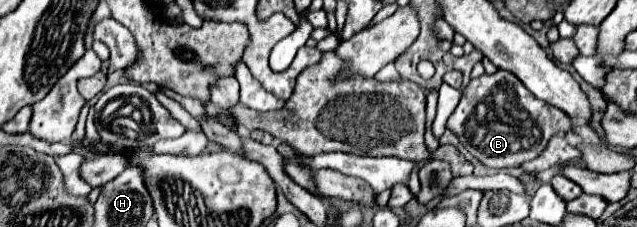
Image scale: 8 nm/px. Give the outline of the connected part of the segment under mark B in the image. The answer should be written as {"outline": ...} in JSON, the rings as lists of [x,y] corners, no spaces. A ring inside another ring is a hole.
{"outline":[[[497,69],[493,75],[483,73],[469,81],[457,109],[447,121],[447,127],[457,133],[465,149],[483,165],[503,169],[535,159],[557,131],[571,131],[571,121],[567,113],[561,113],[561,109],[537,101],[537,97],[533,97],[533,93],[529,93],[513,73]]]}

